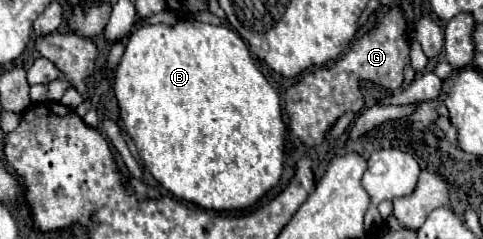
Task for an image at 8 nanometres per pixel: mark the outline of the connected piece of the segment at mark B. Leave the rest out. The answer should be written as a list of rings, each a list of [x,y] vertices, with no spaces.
[[[179,20],[173,26],[167,24],[143,24],[135,32],[131,32],[125,54],[119,60],[119,66],[115,70],[115,98],[119,102],[119,114],[125,124],[127,134],[135,142],[139,156],[145,164],[145,168],[153,174],[153,178],[169,190],[173,196],[189,200],[199,204],[201,208],[211,208],[211,210],[240,212],[255,205],[255,202],[269,190],[273,188],[283,172],[283,148],[285,148],[285,124],[281,118],[281,104],[277,92],[271,88],[271,84],[265,80],[265,76],[257,70],[257,66],[251,60],[251,54],[245,46],[245,42],[225,26],[213,26],[213,24],[203,24],[199,20]]]

